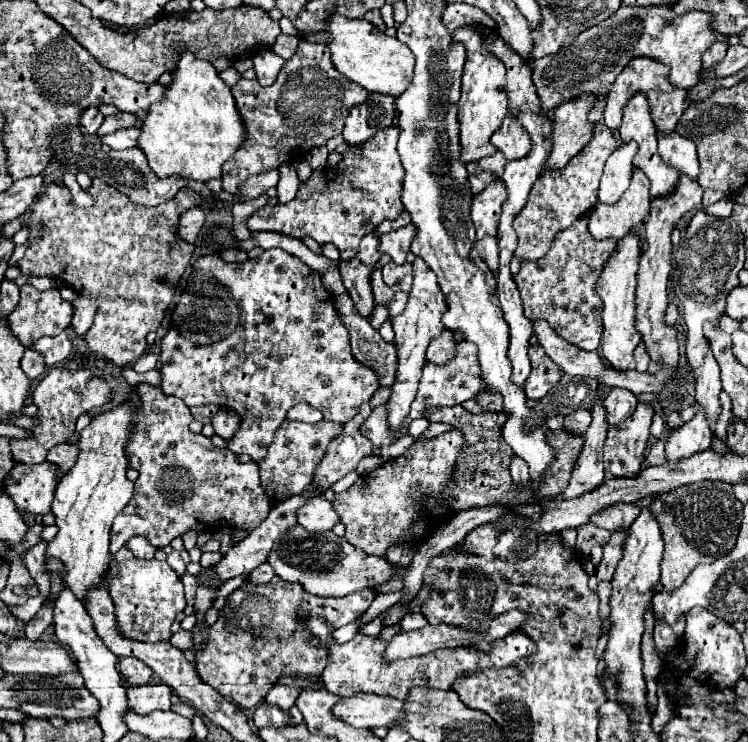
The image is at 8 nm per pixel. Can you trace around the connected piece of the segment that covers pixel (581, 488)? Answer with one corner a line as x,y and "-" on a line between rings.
596,399
590,413
592,413
592,423
584,435
584,447
582,447
578,459
574,461
570,483
562,491
564,499
574,499
586,491
592,491
604,481
602,445
604,445
606,431
608,431
604,401

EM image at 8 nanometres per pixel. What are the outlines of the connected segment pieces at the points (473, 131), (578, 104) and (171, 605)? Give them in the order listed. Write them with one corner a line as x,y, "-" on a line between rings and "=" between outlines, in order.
468,23
458,27
454,33
454,41
462,41
466,45
468,57
462,75
462,97
460,97
460,143
462,143
462,161
478,161
486,155
494,155
496,149
490,143
492,133
502,125
502,119
508,113
508,97
506,97
506,67
498,61
490,51
486,51
486,33
480,33
480,23
=
580,95
578,99
566,101
562,105
558,105
552,111
552,121
554,121
554,131
552,131
552,155
546,161
546,169
562,169
574,155
578,155
578,151
582,151
582,147
586,147
586,143
592,139
594,135
594,123
588,121
588,111
590,107
594,107
598,95
=
122,547
116,553
118,561
118,577
112,581
112,601
116,605
118,615
118,627
122,635
136,641
156,643
156,641
168,641
170,639
170,625
174,623
174,617
184,611
184,587
178,575
168,567
166,561
156,559
136,559

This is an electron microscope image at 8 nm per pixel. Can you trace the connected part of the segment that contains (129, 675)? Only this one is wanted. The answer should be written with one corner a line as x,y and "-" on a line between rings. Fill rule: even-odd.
120,657
118,665
120,665
120,673
124,675
124,679
130,685
146,685
150,681
150,677
152,677
150,667
146,667
146,663
142,663
140,659

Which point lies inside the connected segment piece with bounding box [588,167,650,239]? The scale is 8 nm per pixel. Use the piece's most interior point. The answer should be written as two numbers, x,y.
615,220

